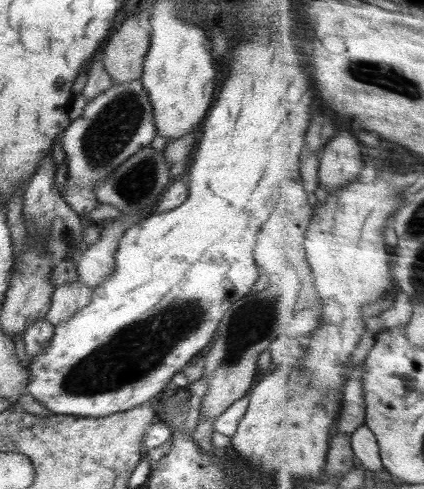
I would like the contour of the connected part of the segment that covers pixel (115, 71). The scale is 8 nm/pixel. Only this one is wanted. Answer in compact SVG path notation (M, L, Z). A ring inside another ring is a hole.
M129 17L109 36L102 62L113 84L140 79L149 46L150 32L139 25L137 17Z

